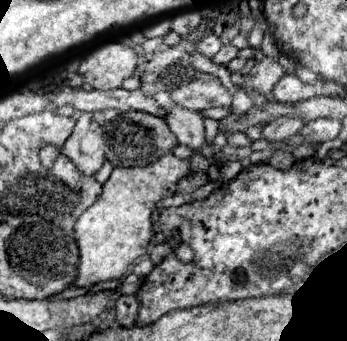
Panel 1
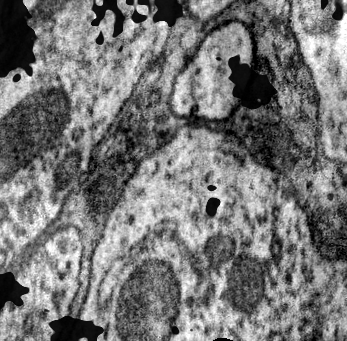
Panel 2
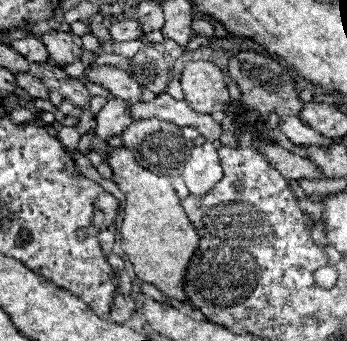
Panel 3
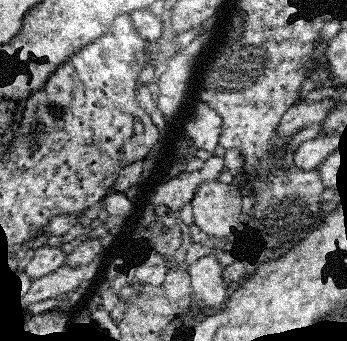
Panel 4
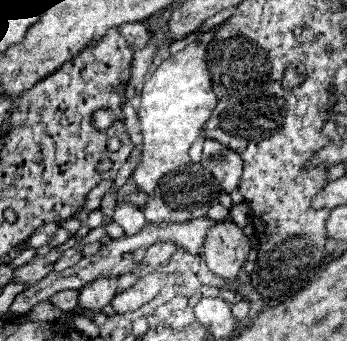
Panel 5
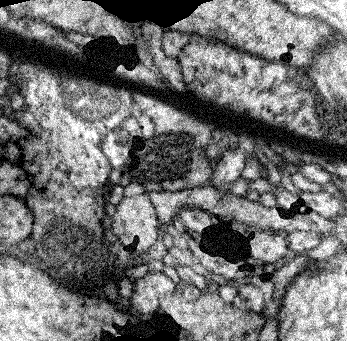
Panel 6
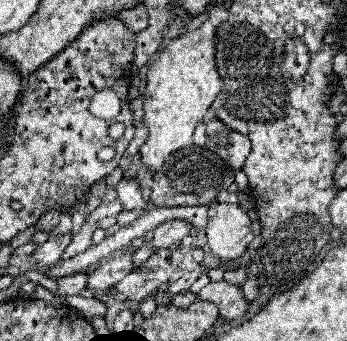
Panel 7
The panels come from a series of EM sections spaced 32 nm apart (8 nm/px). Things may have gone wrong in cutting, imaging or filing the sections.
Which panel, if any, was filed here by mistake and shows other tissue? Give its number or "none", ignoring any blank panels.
2

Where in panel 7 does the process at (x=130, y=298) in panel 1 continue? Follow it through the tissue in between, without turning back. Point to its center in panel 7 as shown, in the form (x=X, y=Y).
(x=135, y=19)

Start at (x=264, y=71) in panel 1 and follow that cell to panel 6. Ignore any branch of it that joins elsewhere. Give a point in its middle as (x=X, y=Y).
(x=271, y=248)

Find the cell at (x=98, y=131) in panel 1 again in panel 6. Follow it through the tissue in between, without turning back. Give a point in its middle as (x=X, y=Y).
(x=118, y=147)

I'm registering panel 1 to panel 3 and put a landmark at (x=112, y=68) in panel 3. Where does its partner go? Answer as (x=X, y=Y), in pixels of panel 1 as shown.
(x=205, y=84)

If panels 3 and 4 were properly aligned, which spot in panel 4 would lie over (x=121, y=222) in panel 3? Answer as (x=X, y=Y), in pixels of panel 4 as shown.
(x=159, y=114)

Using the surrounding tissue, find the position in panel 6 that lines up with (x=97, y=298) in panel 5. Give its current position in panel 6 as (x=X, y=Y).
(x=269, y=252)

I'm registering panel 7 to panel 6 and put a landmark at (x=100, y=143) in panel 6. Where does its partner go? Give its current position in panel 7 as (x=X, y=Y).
(x=248, y=144)

